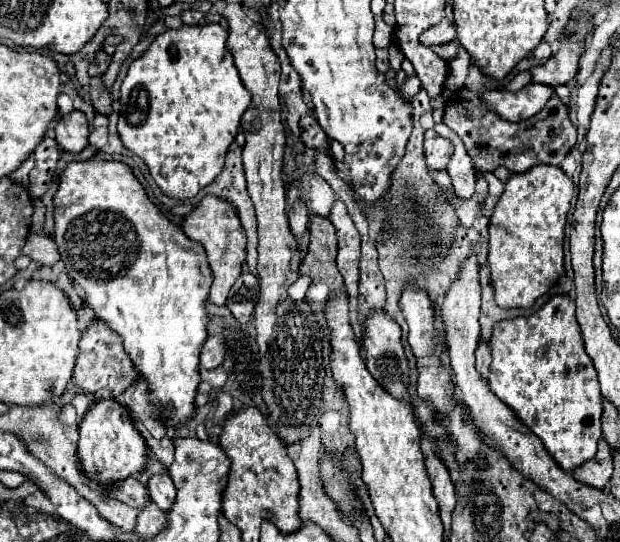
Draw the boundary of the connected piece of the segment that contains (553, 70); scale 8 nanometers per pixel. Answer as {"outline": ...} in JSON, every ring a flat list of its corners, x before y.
{"outline":[[581,19,577,23,577,27,573,29,571,37,565,37,565,41,561,43,557,55,553,55,545,63,529,69,531,83,555,87,555,85,573,81,575,73,579,69,579,57,585,51,587,35,591,35,591,29,587,29,587,19]]}

